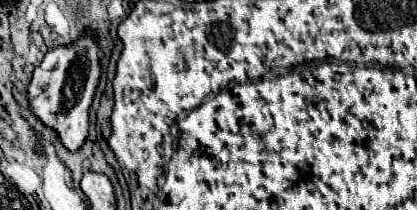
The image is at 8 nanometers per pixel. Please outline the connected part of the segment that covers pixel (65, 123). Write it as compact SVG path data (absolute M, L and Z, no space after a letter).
M81 38L71 46L59 46L45 54L43 62L35 68L27 88L27 100L33 114L47 128L53 128L59 142L69 152L79 152L87 140L89 106L93 102L95 86L99 82L99 48L93 38Z

